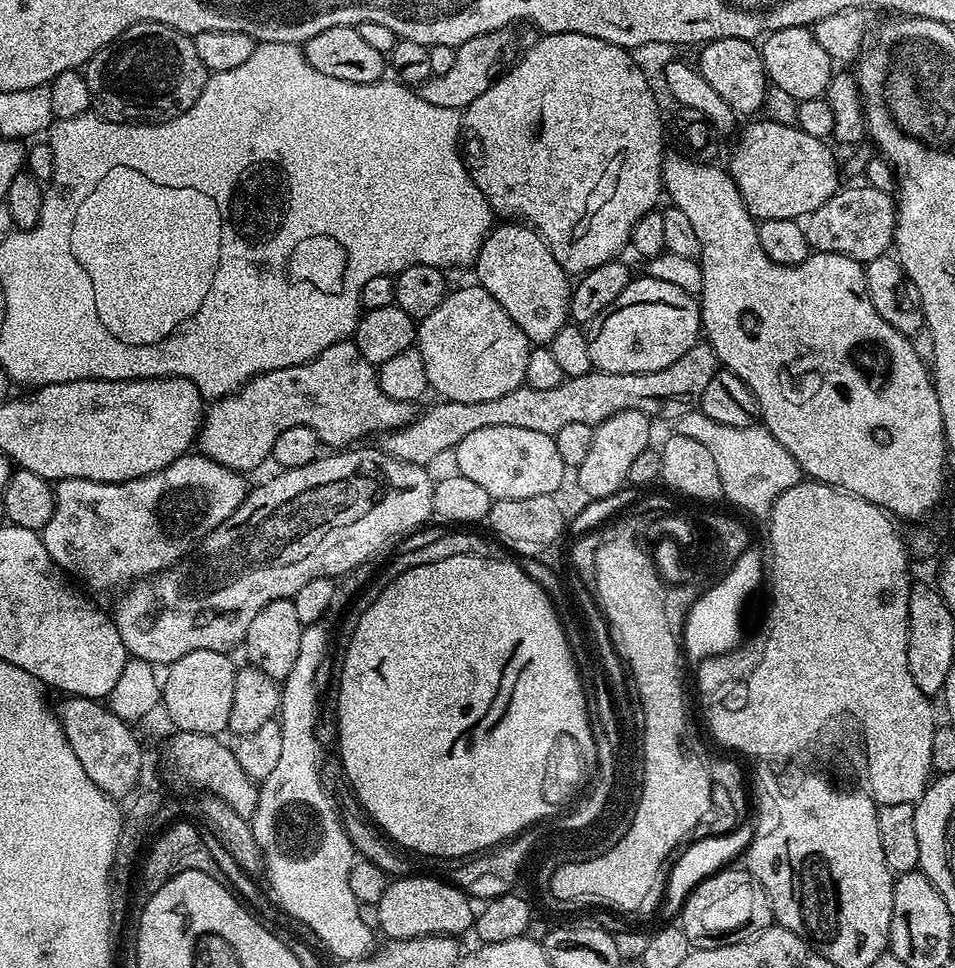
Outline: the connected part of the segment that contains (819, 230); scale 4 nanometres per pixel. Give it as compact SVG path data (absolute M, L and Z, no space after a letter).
M871 186L841 187L807 217L808 247L812 252L833 252L865 265L885 255L896 238L896 201L889 193Z

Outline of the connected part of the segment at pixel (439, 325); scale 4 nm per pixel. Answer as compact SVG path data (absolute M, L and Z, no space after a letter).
M471 287L449 291L442 306L419 321L416 329L429 389L440 395L437 397L454 402L486 402L521 387L530 351L530 341L518 330L514 318L490 298L487 290Z

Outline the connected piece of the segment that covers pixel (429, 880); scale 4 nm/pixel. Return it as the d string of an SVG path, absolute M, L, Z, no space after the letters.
M404 874L399 878L393 879L386 886L382 898L376 904L378 906L379 931L385 932L388 940L409 940L419 936L454 936L459 937L460 932L464 932L473 927L474 907L473 901L465 893L461 892L455 884L447 879L435 880L432 876L412 876L413 874Z

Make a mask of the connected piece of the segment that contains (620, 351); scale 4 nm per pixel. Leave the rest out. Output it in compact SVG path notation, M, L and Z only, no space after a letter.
M637 275L602 314L587 325L590 362L598 372L634 374L666 370L701 339L700 305L697 297L678 290L670 282Z

